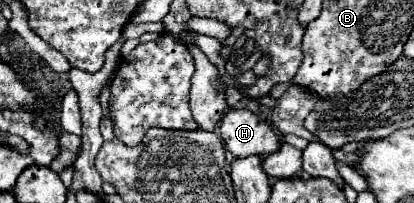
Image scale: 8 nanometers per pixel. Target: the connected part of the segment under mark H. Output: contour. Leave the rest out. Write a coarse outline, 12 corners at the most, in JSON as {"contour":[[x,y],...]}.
{"contour":[[228,109],[220,137],[234,157],[266,157],[280,147],[250,109]]}

